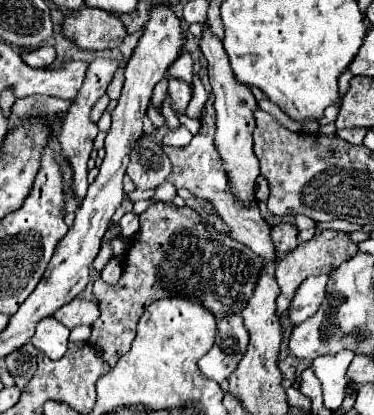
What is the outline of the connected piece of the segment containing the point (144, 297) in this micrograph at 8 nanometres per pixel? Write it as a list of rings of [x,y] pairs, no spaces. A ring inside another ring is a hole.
[[[153,203],[139,217],[141,229],[131,241],[121,279],[115,285],[107,285],[101,279],[93,283],[93,295],[99,301],[101,317],[93,323],[89,341],[103,349],[103,359],[111,367],[131,349],[137,321],[153,301],[169,295],[193,297],[205,303],[215,315],[241,313],[245,301],[253,295],[257,269],[263,267],[261,257],[243,243],[229,239],[229,235],[205,227],[201,215],[191,207]]]

